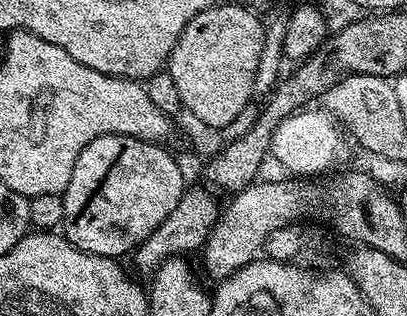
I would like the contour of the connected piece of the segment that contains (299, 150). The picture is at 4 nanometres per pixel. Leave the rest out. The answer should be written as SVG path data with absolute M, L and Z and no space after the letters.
M304 109L285 117L285 121L281 121L281 125L277 125L273 133L270 158L276 159L287 170L286 174L291 177L323 175L326 171L337 170L347 159L349 139L340 123L328 111L311 110Z

